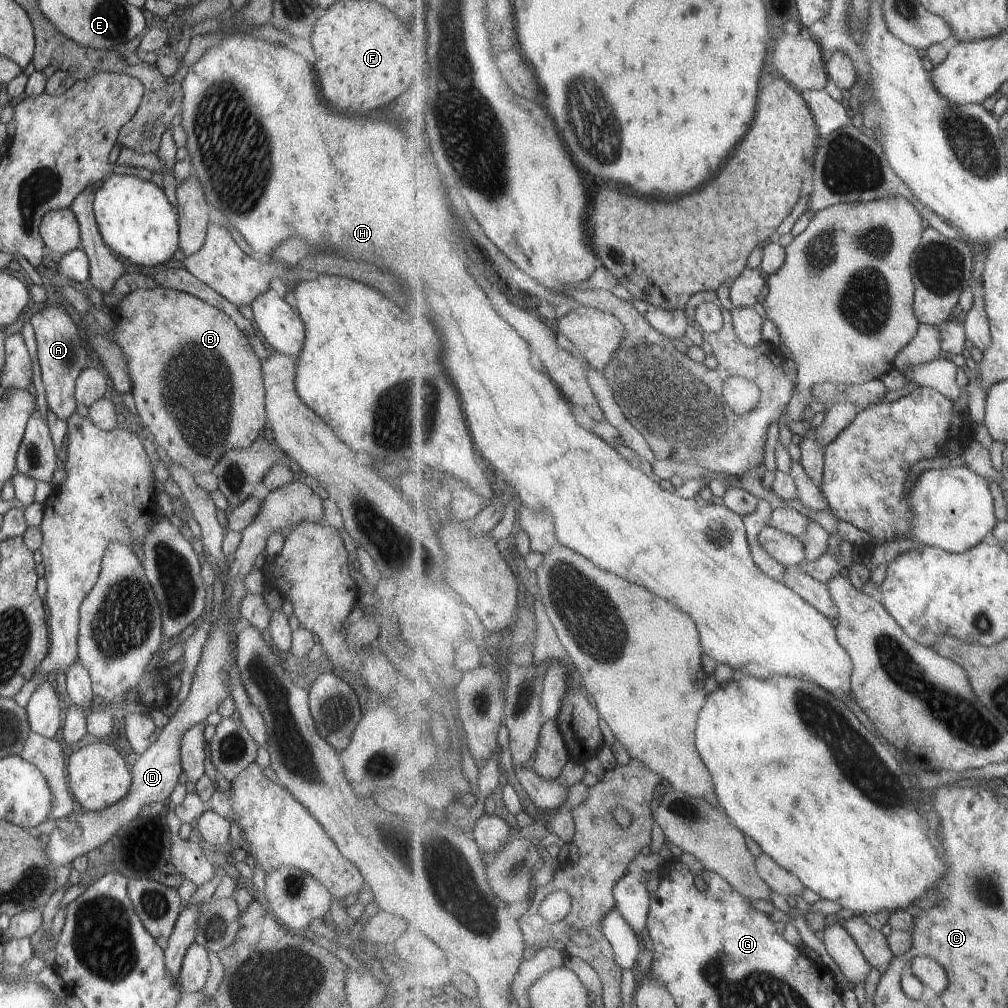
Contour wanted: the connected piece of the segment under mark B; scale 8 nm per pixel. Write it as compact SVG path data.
M159 286L133 290L111 310L115 320L111 336L124 354L136 413L164 461L177 463L192 475L209 473L224 452L251 446L266 423L261 361L231 318L193 295Z

